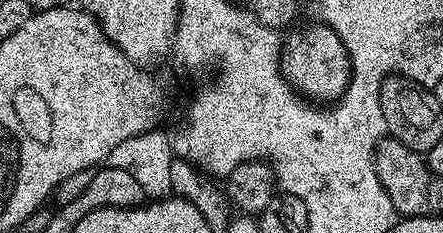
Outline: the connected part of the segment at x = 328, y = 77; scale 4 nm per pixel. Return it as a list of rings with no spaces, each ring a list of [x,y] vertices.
[[[326,24],[311,26],[304,34],[295,34],[286,39],[281,50],[281,73],[296,94],[304,99],[316,98],[323,104],[334,104],[347,91],[351,79],[349,52],[331,27]]]

